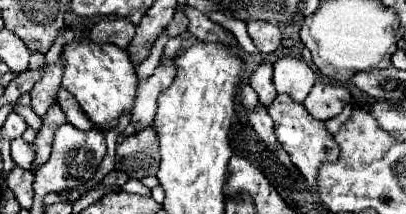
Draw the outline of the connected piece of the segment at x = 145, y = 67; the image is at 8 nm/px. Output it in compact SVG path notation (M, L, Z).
M162 34L156 40L153 48L151 49L151 54L145 59L141 64L136 67L136 73L140 80L146 79L151 76L155 68L158 66L161 60L161 54L166 42L171 38L169 34Z

